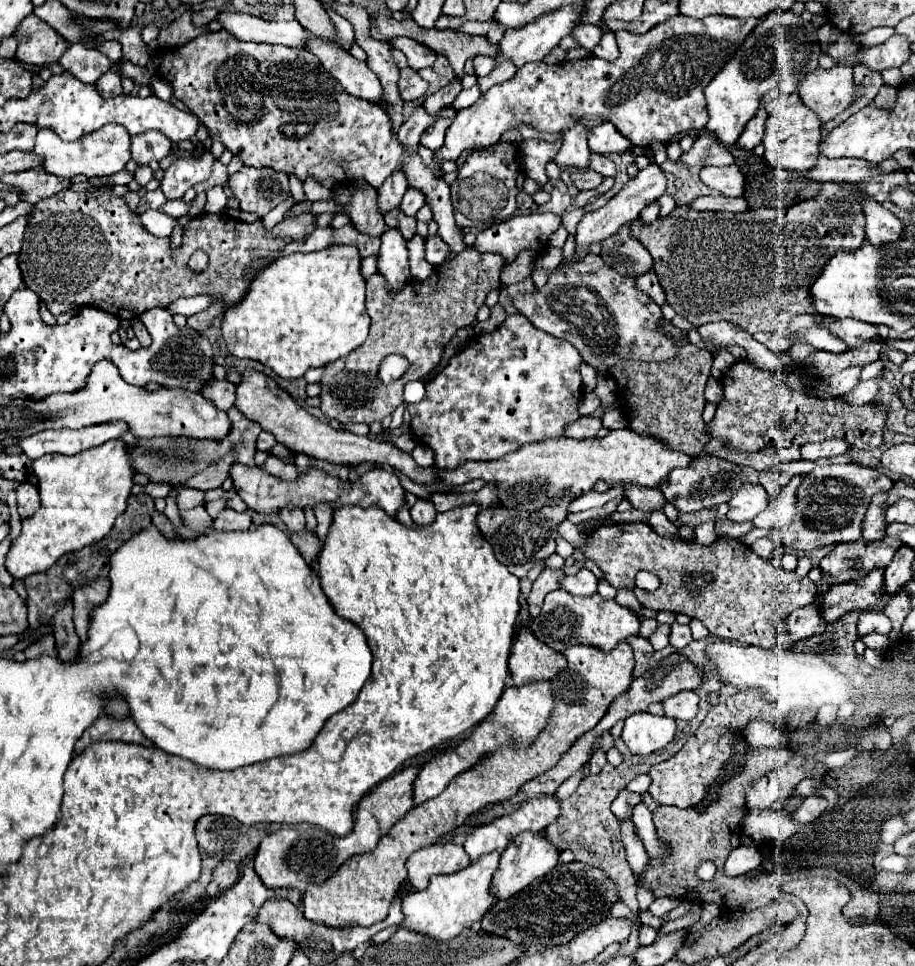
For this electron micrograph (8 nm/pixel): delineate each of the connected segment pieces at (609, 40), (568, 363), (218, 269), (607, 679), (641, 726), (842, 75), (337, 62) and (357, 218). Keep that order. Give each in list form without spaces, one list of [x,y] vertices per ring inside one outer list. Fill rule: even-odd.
[[[607,31],[601,39],[601,43],[593,49],[593,55],[599,57],[599,59],[605,59],[605,61],[615,61],[619,57],[619,47],[617,47],[617,41],[615,41],[615,35],[611,31]]]
[[[517,313],[517,315],[509,315],[503,325],[499,325],[493,333],[483,333],[483,335],[477,335],[473,339],[467,341],[467,345],[463,347],[461,353],[453,355],[449,359],[449,363],[443,367],[443,371],[433,377],[431,381],[425,383],[425,397],[419,401],[419,403],[411,403],[409,405],[409,413],[411,413],[411,429],[413,429],[413,435],[429,445],[433,451],[435,451],[435,463],[437,467],[457,467],[457,463],[465,463],[465,461],[491,461],[491,459],[499,459],[507,453],[513,453],[517,451],[521,445],[525,443],[533,443],[533,441],[543,441],[543,439],[551,439],[551,437],[561,437],[563,435],[563,427],[567,423],[573,423],[579,419],[579,401],[583,397],[583,383],[581,383],[581,373],[579,373],[579,367],[581,367],[583,359],[579,355],[579,351],[575,351],[575,347],[565,341],[565,339],[557,339],[553,335],[547,335],[545,331],[539,331],[537,327],[531,327],[531,323],[527,323],[527,317]]]
[[[113,185],[103,187],[91,187],[87,191],[59,191],[59,195],[53,195],[51,199],[43,199],[33,205],[31,213],[27,215],[27,227],[23,235],[23,245],[19,251],[19,267],[23,273],[25,285],[37,293],[37,297],[47,305],[51,315],[61,315],[65,311],[71,311],[71,307],[97,307],[101,311],[107,311],[115,315],[117,319],[133,319],[153,307],[169,307],[179,297],[189,295],[213,295],[221,297],[217,303],[203,313],[197,313],[187,319],[187,325],[195,331],[205,331],[211,321],[225,311],[231,303],[237,303],[243,299],[251,279],[257,271],[251,271],[249,275],[243,275],[243,269],[247,269],[255,259],[279,255],[283,245],[291,241],[299,241],[315,231],[315,219],[311,213],[283,219],[273,229],[265,229],[261,221],[255,223],[243,223],[239,219],[229,217],[227,213],[203,213],[189,221],[189,225],[183,231],[183,243],[179,249],[171,251],[169,239],[151,235],[139,215],[129,209],[127,201],[123,197],[117,197],[113,191]],[[203,249],[209,257],[209,265],[205,271],[197,273],[193,271],[187,261],[193,251]]]
[[[625,641],[611,653],[603,653],[595,647],[569,647],[563,655],[567,657],[569,667],[551,681],[555,715],[551,717],[547,731],[543,731],[543,735],[527,747],[527,751],[499,751],[499,755],[491,755],[491,759],[475,767],[475,771],[467,771],[467,775],[451,781],[451,787],[447,787],[443,795],[415,805],[405,819],[395,823],[389,833],[379,839],[379,845],[371,853],[353,855],[323,885],[307,889],[303,895],[303,915],[311,923],[345,929],[353,925],[369,927],[383,921],[389,913],[391,901],[397,897],[397,889],[407,879],[405,861],[413,851],[439,843],[443,835],[455,827],[461,827],[467,817],[485,807],[511,799],[527,781],[555,767],[561,755],[569,751],[571,743],[583,735],[583,731],[589,731],[599,723],[609,703],[617,695],[625,693],[633,679],[633,651]]]
[[[633,713],[625,719],[623,741],[635,755],[649,755],[665,749],[676,733],[676,721],[651,713]]]
[[[835,65],[831,69],[817,67],[801,77],[799,85],[801,101],[817,113],[821,121],[837,117],[849,107],[855,93],[851,67]]]
[[[311,35],[311,53],[315,53],[321,65],[341,83],[341,87],[359,99],[375,103],[379,107],[385,105],[383,101],[383,87],[377,75],[363,63],[349,55],[349,51],[339,51],[339,47],[331,47],[323,43],[323,39],[315,39]]]
[[[367,183],[353,185],[351,203],[345,207],[345,211],[361,233],[381,237],[387,231],[387,225],[383,221],[383,215],[379,215],[379,211],[375,209],[375,195],[377,189]]]

